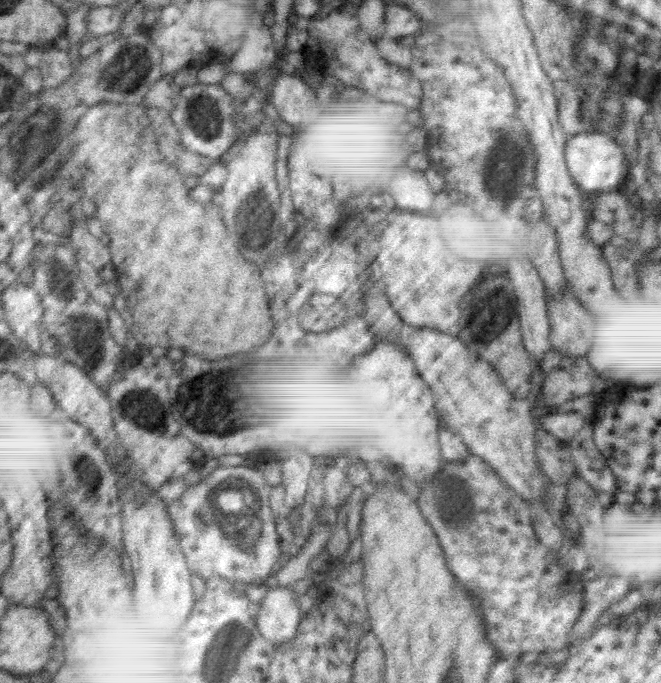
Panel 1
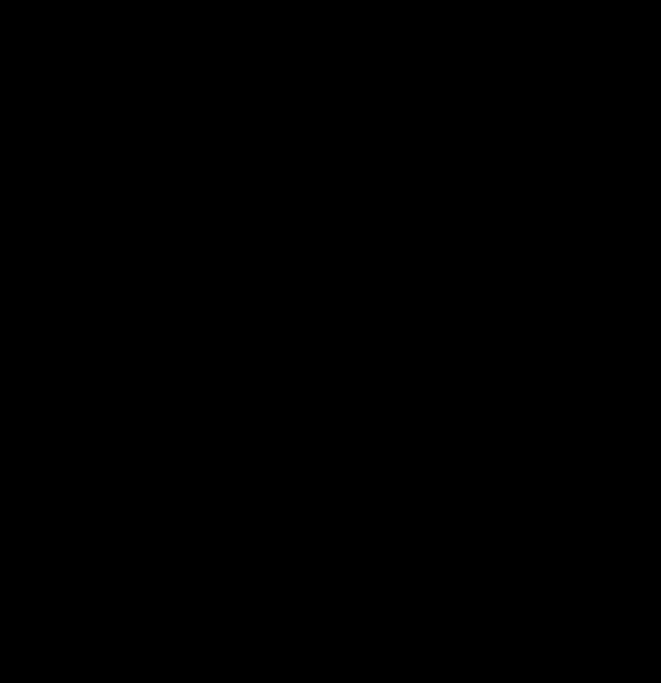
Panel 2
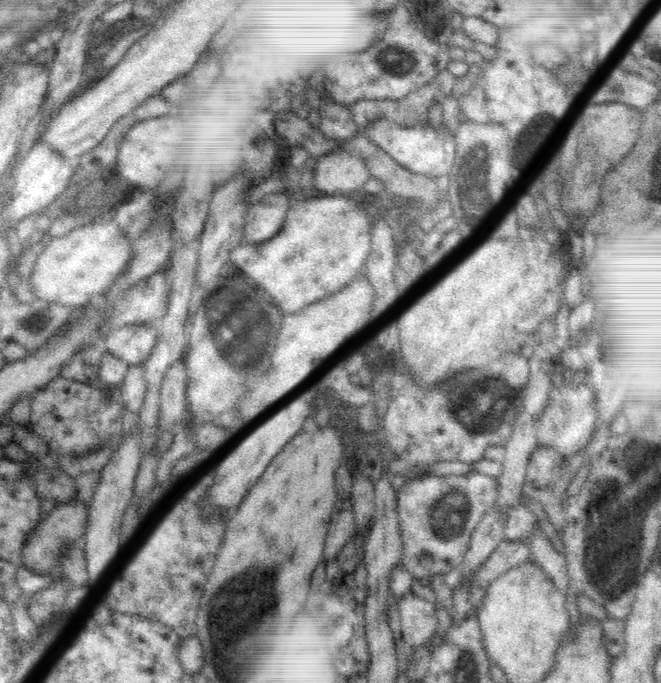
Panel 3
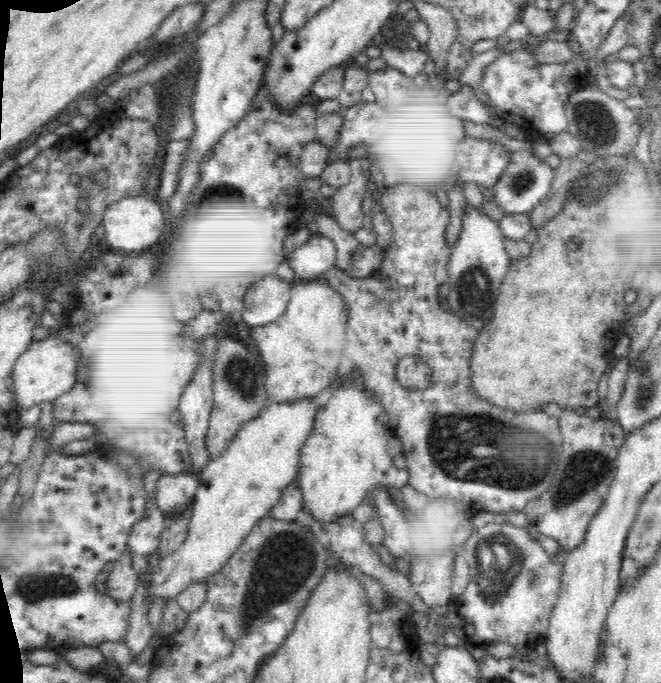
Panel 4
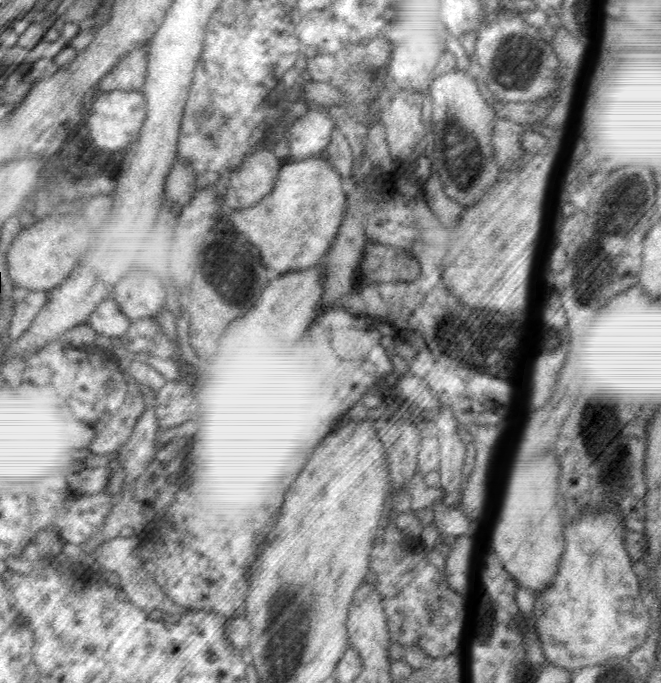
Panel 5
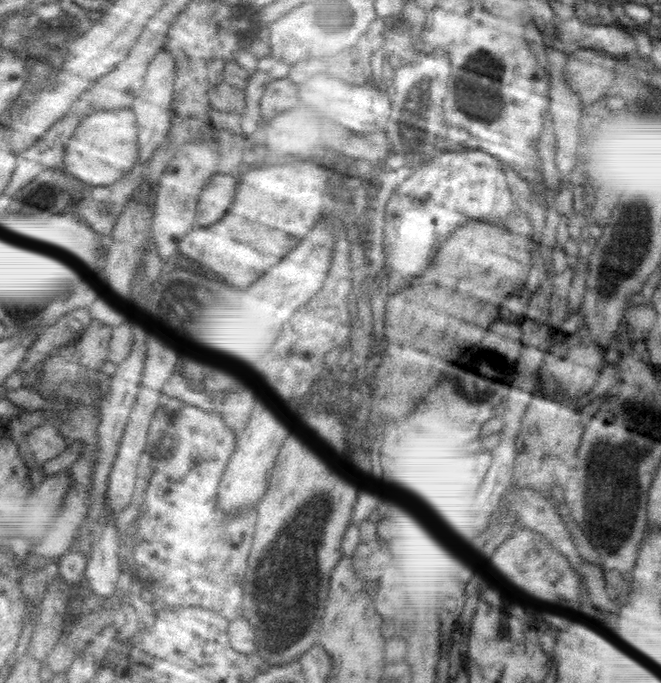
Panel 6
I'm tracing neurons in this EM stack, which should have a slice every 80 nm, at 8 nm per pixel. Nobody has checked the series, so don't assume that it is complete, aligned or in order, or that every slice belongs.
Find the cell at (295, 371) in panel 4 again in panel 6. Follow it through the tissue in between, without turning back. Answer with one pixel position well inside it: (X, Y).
(274, 209)

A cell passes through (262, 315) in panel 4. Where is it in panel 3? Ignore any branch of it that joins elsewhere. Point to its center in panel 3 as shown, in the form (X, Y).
(266, 217)

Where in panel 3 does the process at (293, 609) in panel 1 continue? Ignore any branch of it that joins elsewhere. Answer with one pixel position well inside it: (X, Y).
(417, 617)

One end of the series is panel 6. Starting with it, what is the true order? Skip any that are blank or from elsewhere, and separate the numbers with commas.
6, 3, 5, 1, 4

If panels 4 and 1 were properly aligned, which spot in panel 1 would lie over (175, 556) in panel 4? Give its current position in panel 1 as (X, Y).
(558, 493)

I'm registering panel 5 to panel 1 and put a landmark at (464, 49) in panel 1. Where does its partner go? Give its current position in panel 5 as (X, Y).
(247, 3)

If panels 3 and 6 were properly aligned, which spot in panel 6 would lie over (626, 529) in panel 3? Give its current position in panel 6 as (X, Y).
(623, 479)

